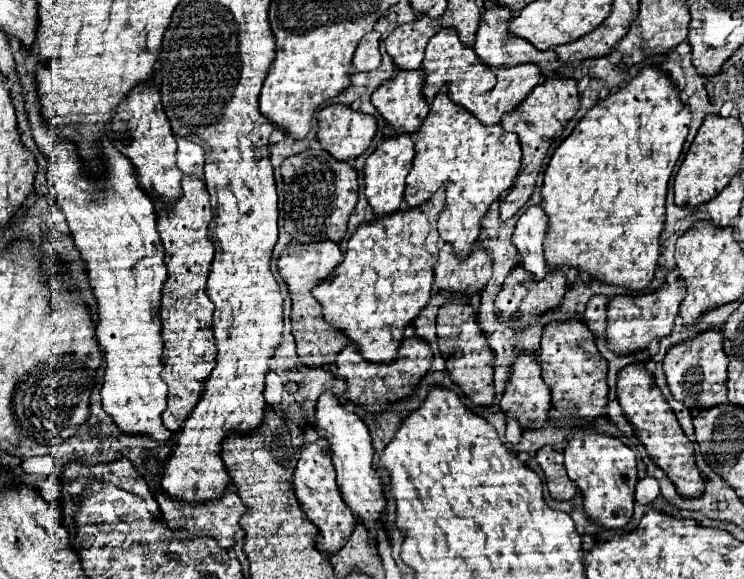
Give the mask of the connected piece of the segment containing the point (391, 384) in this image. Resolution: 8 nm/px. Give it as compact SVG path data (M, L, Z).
M418 337L404 339L404 343L400 345L398 351L400 351L400 359L396 359L394 363L376 365L376 363L368 363L366 359L362 359L358 349L350 343L336 359L336 377L344 379L348 385L346 399L368 409L370 413L382 413L382 411L386 411L386 405L410 397L416 391L416 387L420 385L422 377L428 373L434 355L432 355L430 345Z

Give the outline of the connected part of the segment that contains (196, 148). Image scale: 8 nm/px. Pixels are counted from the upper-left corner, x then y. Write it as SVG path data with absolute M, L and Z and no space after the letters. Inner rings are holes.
M176 137L176 141L178 141L178 153L176 153L178 169L184 175L202 179L204 177L204 173L202 173L202 167L204 167L204 149L200 145L184 139L184 137Z

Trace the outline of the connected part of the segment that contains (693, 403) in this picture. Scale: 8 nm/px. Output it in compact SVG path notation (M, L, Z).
M706 331L692 341L674 345L664 357L664 373L668 379L668 389L676 401L684 403L688 409L712 409L724 405L726 399L726 367L728 357L722 349L722 333Z

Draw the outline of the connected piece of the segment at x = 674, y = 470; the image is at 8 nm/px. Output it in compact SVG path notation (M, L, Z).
M632 363L618 373L618 403L624 411L624 417L630 421L634 435L646 447L648 457L668 475L680 497L700 497L704 493L704 481L694 461L694 447L642 363Z

